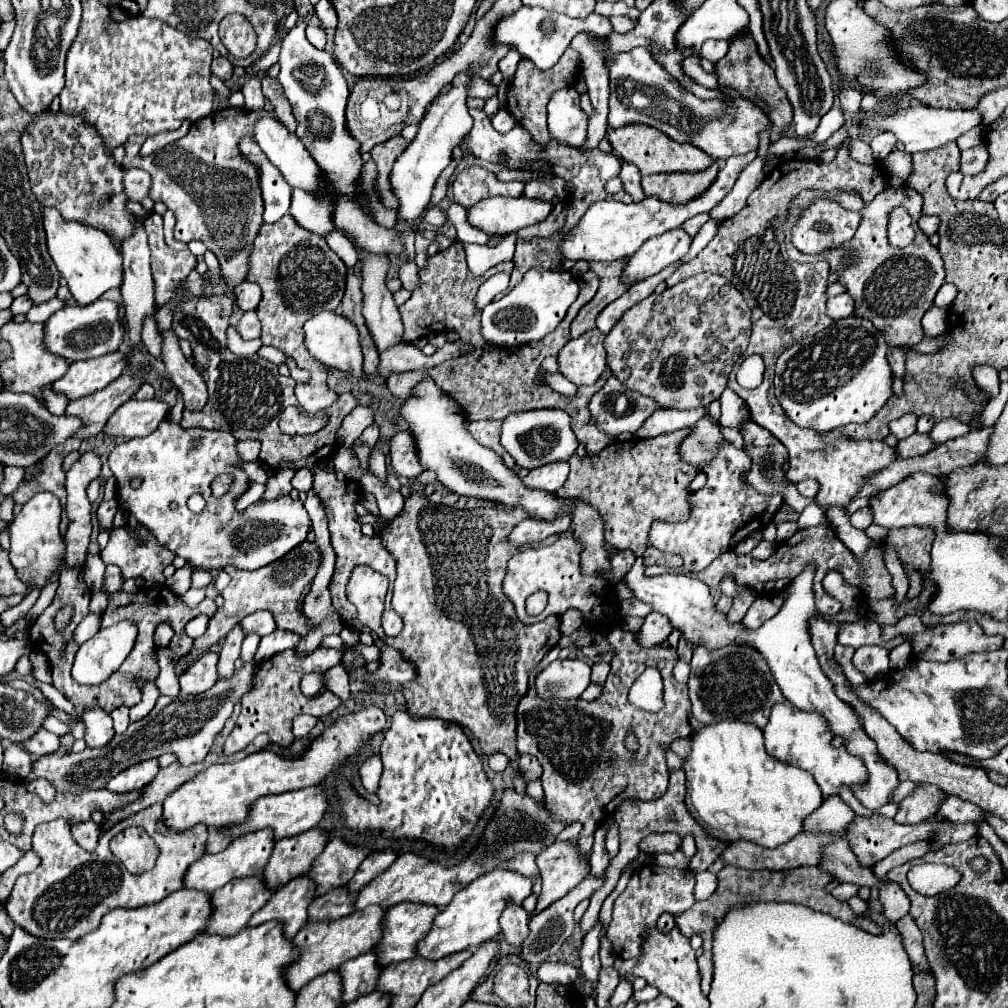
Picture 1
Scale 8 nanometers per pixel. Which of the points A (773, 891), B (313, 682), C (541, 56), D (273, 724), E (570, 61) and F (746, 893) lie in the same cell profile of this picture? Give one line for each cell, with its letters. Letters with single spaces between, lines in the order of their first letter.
A F
B
C
D
E

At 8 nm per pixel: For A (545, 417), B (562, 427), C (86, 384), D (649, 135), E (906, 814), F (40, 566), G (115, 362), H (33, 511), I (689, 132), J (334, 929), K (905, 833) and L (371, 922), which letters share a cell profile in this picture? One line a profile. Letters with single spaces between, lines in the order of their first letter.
A B
C G
D
E
F H
I
J L
K

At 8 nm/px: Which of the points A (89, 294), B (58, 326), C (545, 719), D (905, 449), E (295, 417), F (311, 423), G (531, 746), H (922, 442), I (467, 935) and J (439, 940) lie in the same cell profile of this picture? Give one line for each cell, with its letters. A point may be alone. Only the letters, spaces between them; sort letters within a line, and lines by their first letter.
A
B
C G
D H
E F
I J

